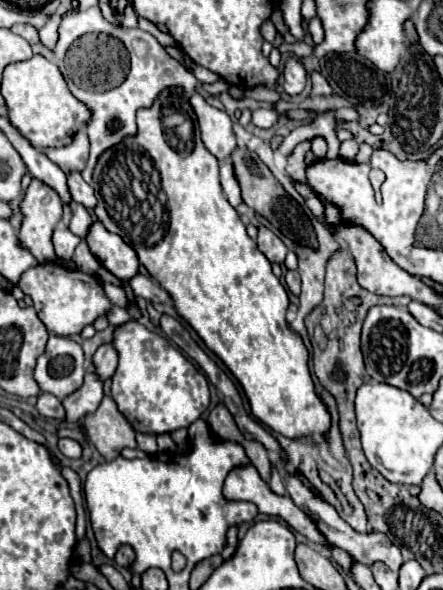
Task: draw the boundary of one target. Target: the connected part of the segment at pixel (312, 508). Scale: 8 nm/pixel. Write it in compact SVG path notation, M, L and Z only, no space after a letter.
M286 477L288 479L288 493L292 497L292 501L296 505L300 505L300 509L304 509L304 513L308 513L308 517L312 517L316 523L318 523L318 529L328 537L328 541L332 541L336 547L344 549L346 553L350 553L350 557L356 561L356 563L362 563L362 565L372 565L376 561L382 561L386 563L392 571L398 571L400 565L402 565L402 555L400 555L400 549L396 549L396 545L392 545L392 541L388 541L388 537L384 537L384 533L356 533L338 513L332 505L328 505L322 497L318 497L314 491L310 491L300 479L296 477Z

